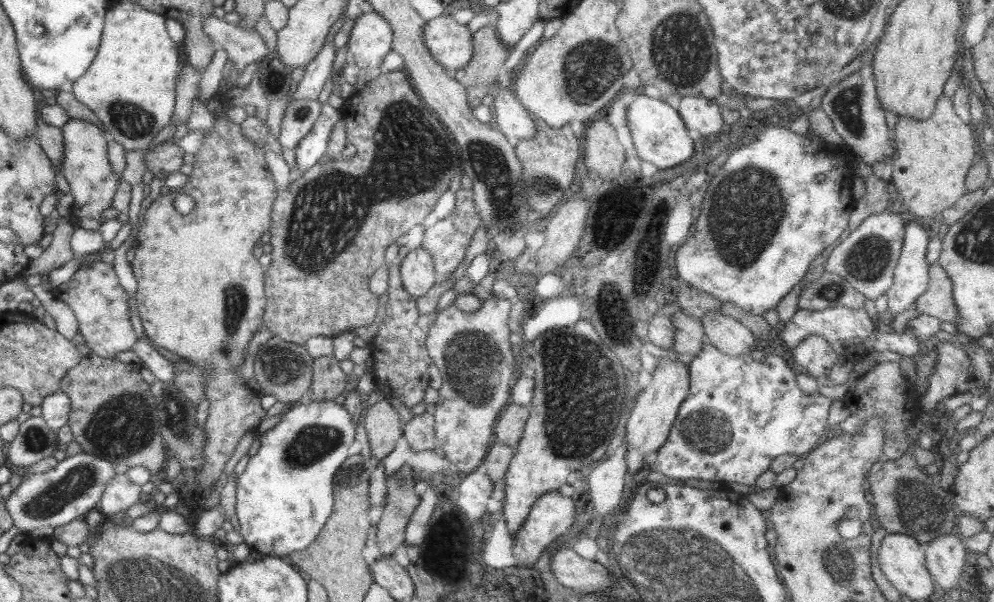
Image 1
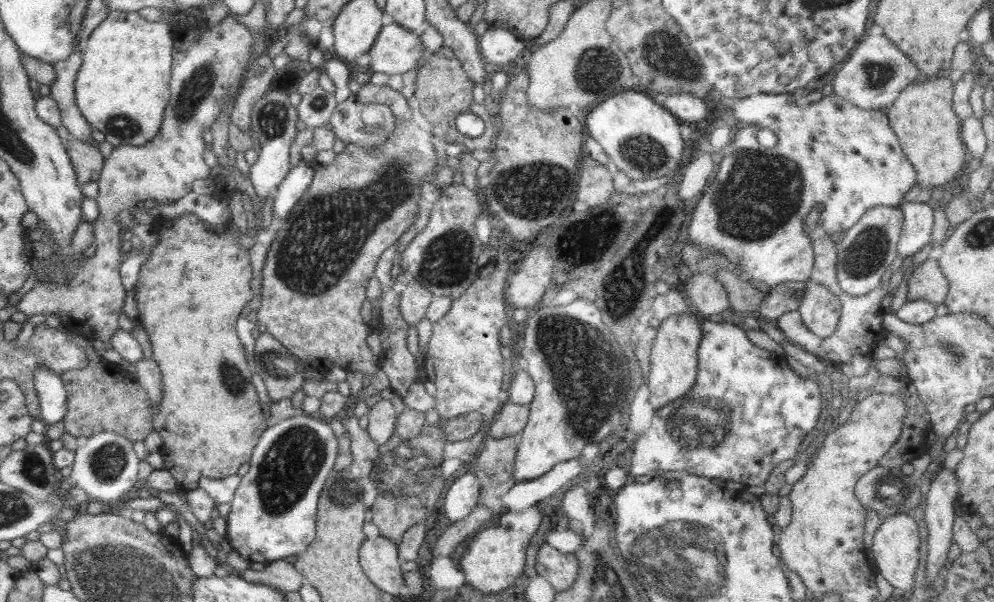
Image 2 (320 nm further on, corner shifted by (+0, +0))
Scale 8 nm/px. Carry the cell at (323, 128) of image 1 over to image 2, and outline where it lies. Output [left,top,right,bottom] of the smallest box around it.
[273,154,316,219]

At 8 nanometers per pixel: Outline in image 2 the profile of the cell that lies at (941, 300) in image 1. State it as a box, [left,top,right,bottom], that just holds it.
[908,259,949,307]

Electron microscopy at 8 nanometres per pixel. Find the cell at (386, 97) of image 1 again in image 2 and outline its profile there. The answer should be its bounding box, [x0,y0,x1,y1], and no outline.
[256,81,440,375]

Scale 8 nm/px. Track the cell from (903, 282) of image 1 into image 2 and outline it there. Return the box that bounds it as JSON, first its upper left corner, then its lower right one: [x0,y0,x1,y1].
[897,202,934,259]

